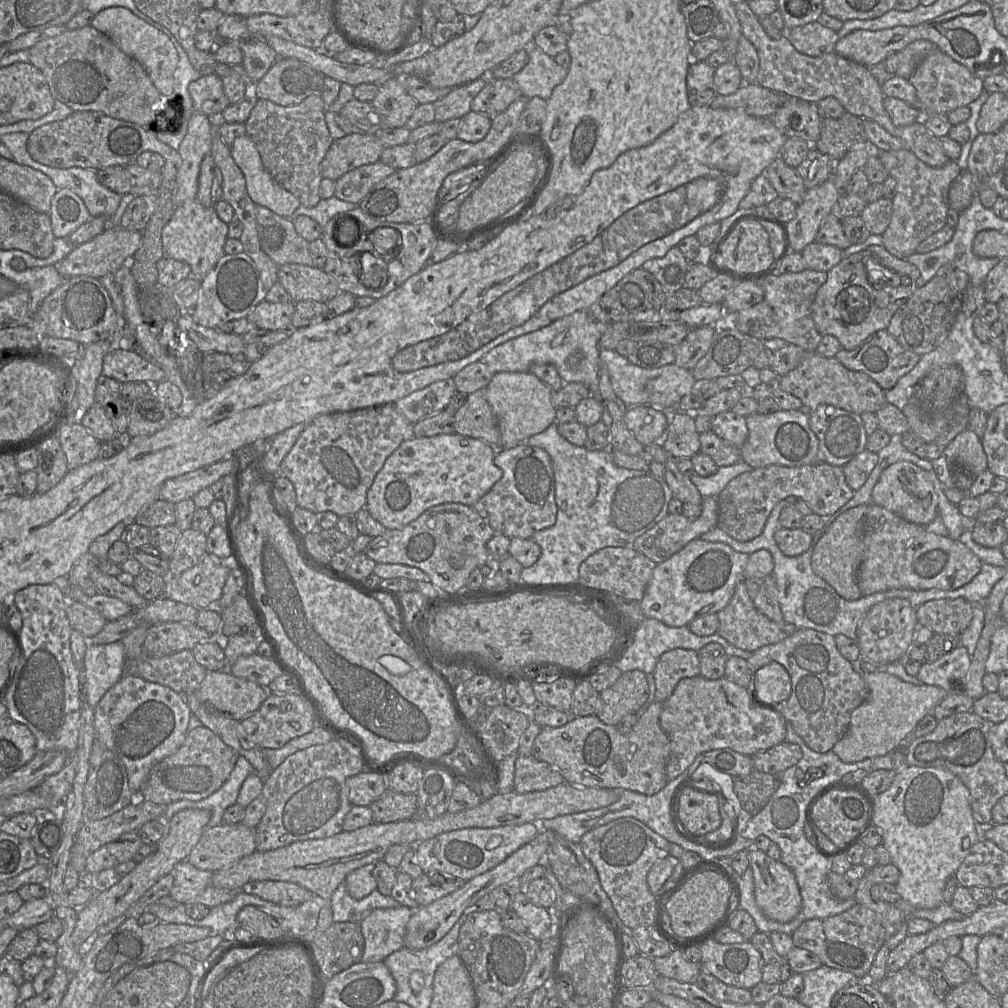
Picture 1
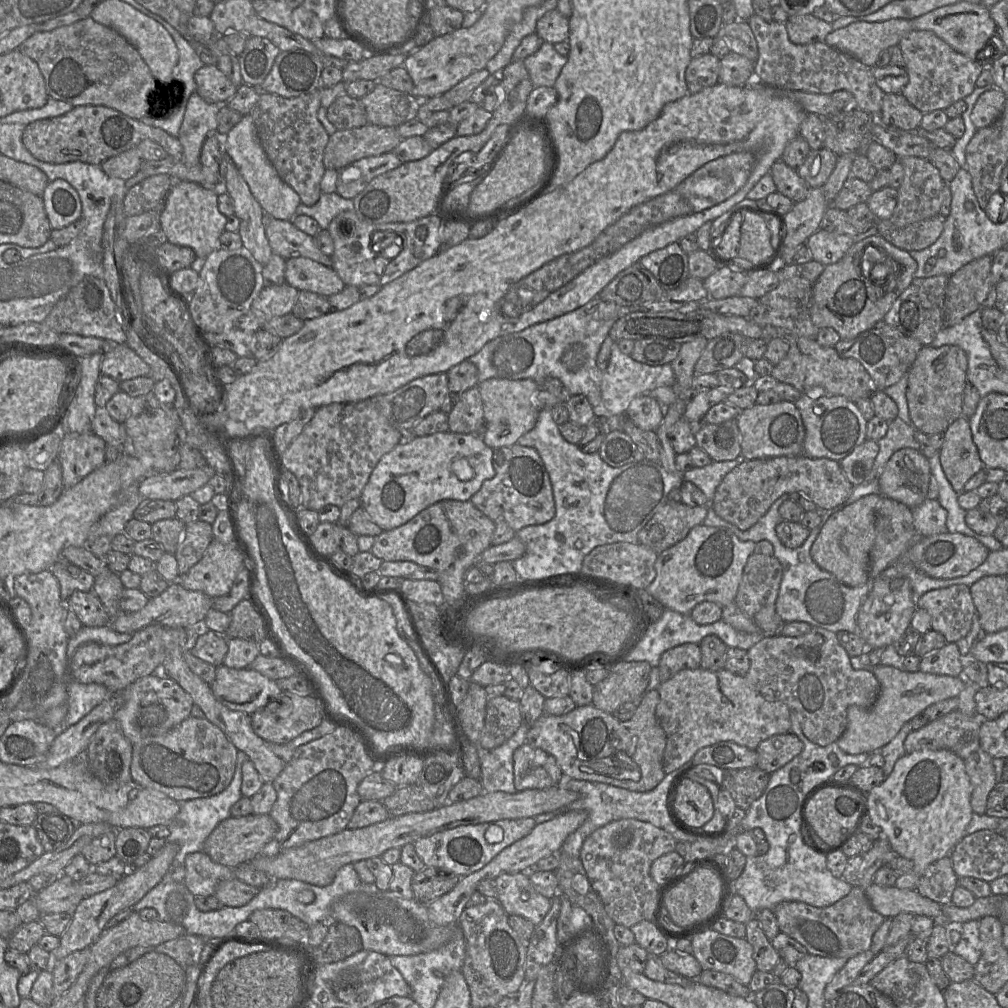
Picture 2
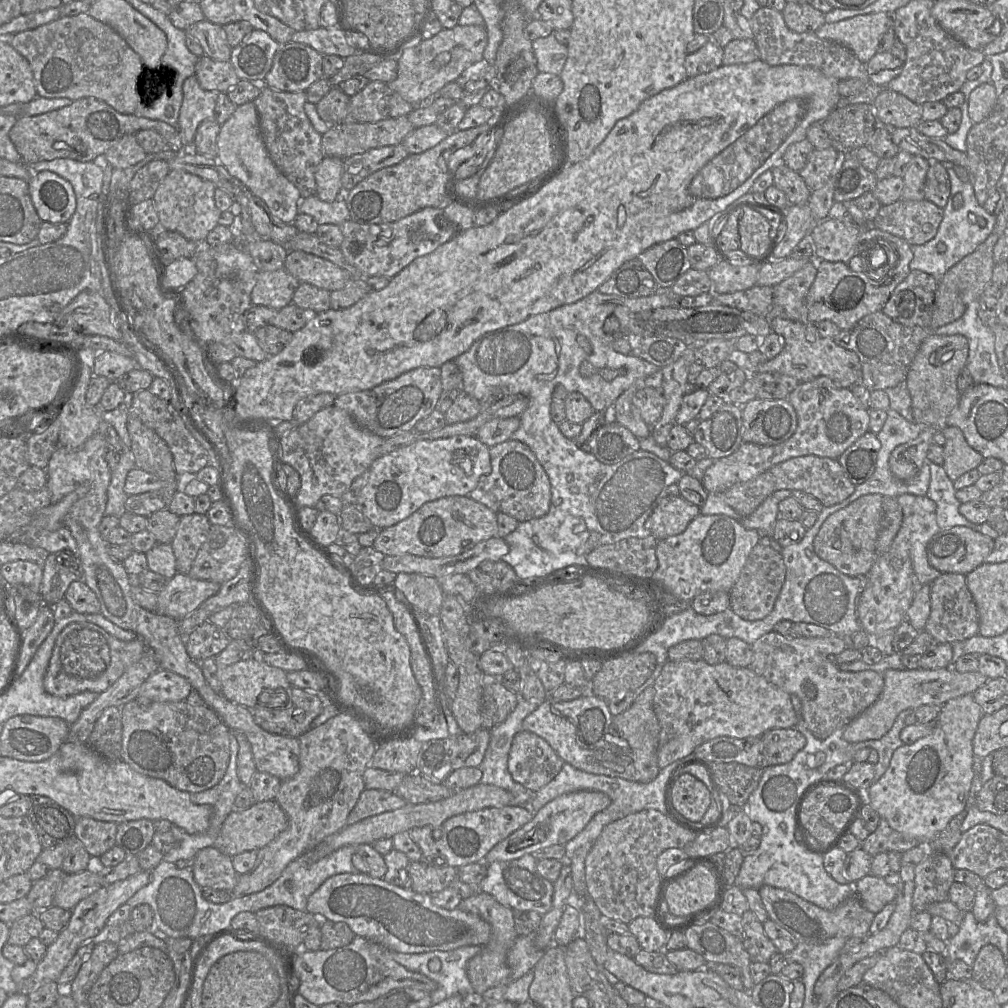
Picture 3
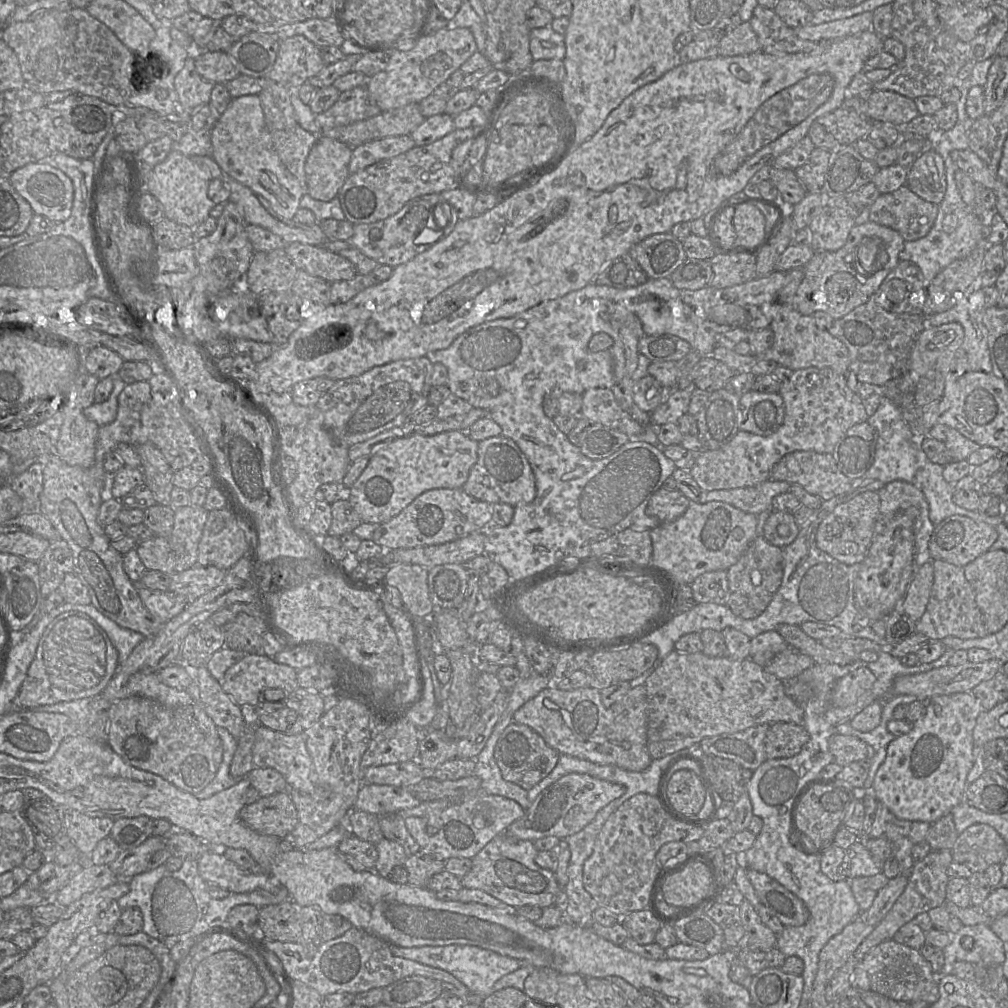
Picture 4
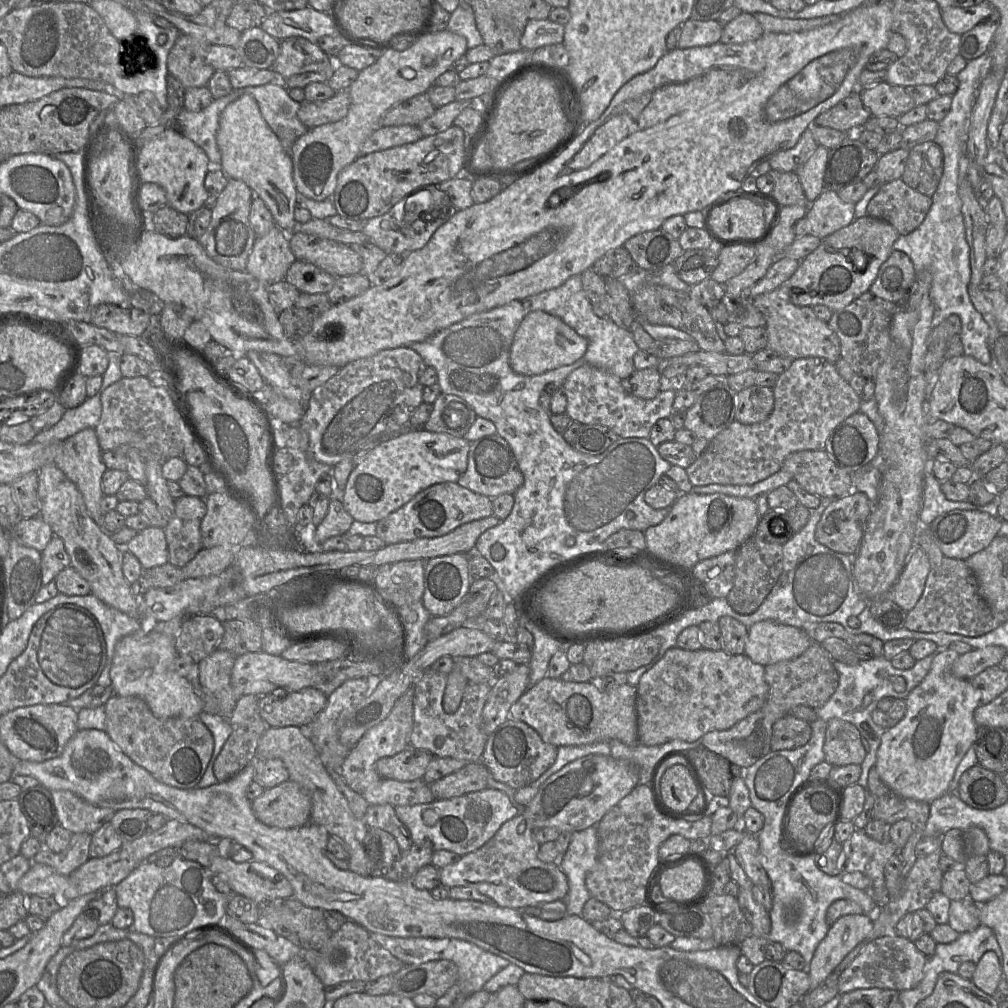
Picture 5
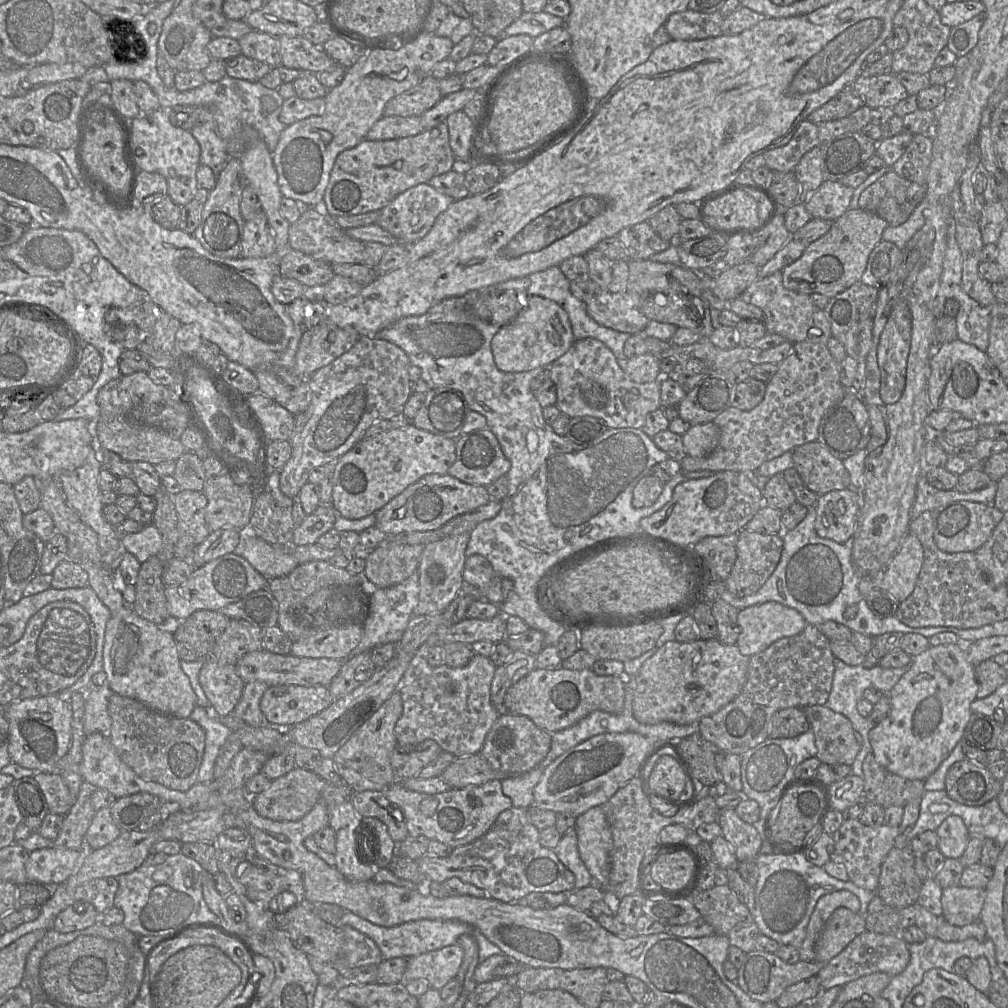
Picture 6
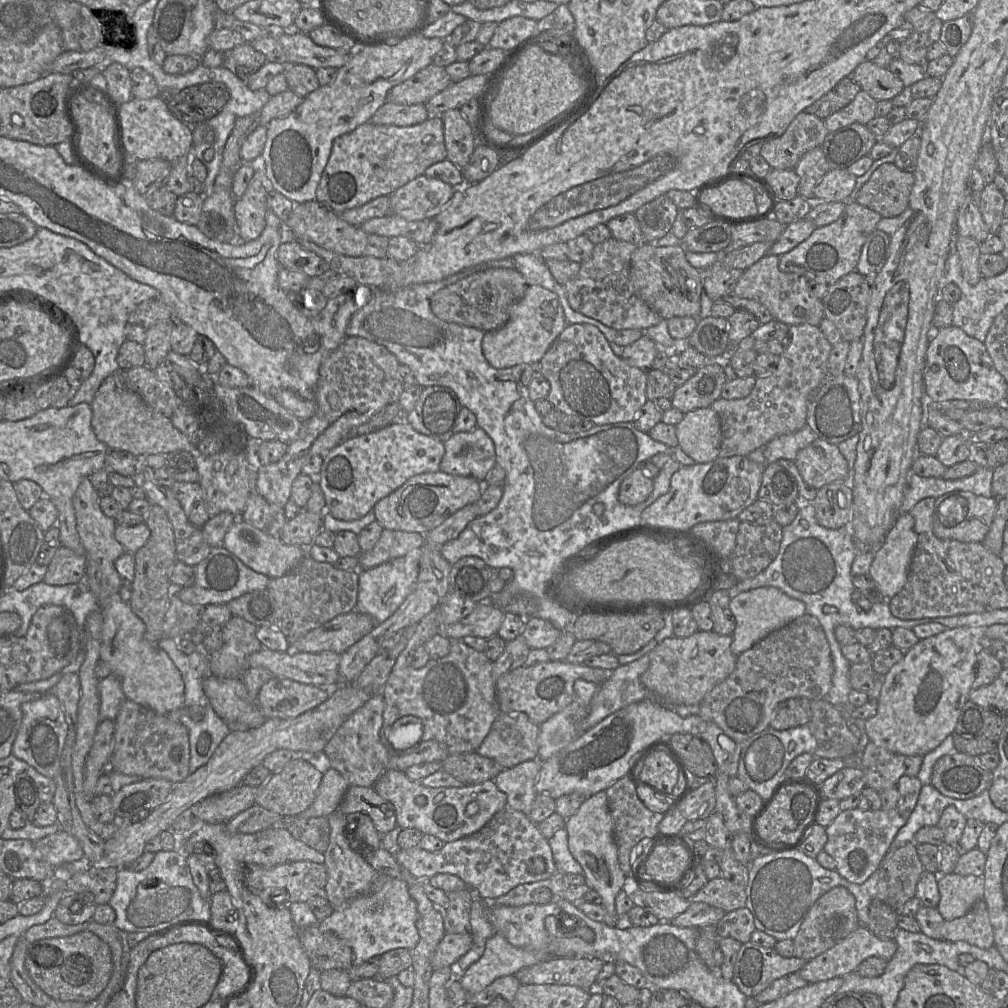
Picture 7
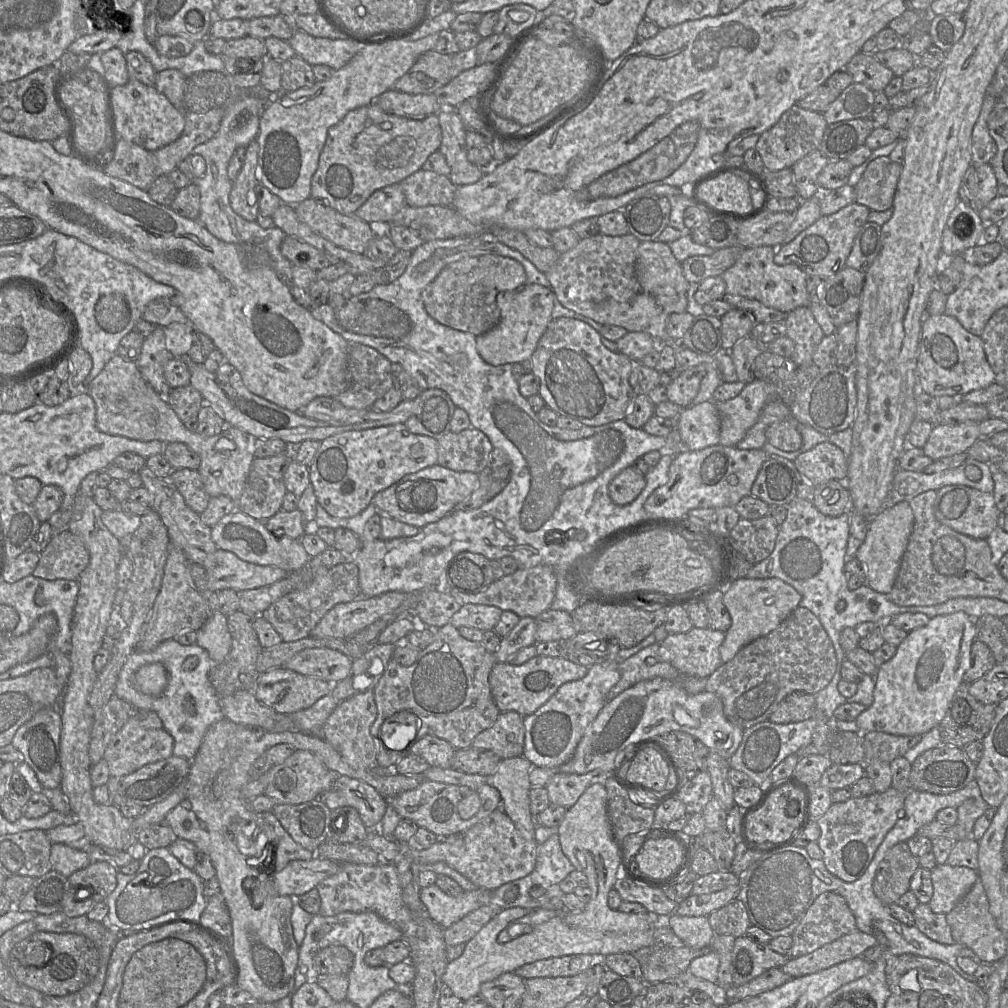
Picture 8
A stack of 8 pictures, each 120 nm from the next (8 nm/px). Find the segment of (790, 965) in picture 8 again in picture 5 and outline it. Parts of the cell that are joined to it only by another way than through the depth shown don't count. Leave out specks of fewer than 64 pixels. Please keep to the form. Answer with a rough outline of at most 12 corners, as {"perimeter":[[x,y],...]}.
{"perimeter":[[910,940],[869,941],[838,980],[840,995],[898,992],[923,979],[927,957]]}

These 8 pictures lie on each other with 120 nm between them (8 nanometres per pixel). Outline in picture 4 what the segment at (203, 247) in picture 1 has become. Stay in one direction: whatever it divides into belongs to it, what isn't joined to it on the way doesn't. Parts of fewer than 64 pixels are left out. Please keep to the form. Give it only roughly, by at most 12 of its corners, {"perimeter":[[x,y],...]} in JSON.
{"perimeter":[[172,150],[144,189],[164,217],[194,227],[216,205],[212,179]]}

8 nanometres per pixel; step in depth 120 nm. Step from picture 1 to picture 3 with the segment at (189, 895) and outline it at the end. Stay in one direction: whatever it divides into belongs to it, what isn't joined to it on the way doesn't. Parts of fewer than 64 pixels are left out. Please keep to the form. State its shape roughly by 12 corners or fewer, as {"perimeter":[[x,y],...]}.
{"perimeter":[[214,845],[191,860],[202,888],[231,891],[239,874]]}

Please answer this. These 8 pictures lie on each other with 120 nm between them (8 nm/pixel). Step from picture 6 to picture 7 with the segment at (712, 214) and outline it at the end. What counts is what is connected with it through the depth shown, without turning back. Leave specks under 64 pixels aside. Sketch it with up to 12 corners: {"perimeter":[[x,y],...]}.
{"perimeter":[[730,181],[701,195],[727,219],[757,215],[753,191]]}

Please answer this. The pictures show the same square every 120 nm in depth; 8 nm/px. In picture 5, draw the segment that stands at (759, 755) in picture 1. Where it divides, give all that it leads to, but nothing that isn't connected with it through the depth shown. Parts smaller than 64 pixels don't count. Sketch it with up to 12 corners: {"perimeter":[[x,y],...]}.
{"perimeter":[[787,714],[773,725],[771,751],[808,743],[810,723]]}

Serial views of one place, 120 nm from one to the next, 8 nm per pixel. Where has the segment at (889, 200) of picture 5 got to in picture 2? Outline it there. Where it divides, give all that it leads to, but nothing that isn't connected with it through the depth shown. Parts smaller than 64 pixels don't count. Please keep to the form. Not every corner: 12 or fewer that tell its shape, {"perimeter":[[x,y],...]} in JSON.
{"perimeter":[[939,214],[904,228],[876,220],[878,234],[905,251],[934,244],[943,232]]}

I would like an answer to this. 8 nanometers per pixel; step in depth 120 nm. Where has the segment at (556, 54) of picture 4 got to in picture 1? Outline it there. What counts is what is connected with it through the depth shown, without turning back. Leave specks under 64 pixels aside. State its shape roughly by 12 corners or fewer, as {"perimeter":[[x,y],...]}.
{"perimeter":[[535,40],[512,79],[522,95],[548,102],[569,70]]}

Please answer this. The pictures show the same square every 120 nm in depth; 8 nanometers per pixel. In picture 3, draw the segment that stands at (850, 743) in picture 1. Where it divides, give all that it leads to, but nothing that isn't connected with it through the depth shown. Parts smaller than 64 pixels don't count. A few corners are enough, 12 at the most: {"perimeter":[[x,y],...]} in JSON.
{"perimeter":[[886,670],[875,703],[843,730],[882,738],[904,710],[943,705],[989,679],[979,671]]}

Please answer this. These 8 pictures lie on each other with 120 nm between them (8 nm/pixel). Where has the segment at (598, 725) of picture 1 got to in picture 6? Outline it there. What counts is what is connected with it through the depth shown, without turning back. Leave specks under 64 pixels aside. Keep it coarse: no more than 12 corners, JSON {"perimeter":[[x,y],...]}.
{"perimeter":[[534,669],[502,712],[554,733],[621,713],[625,676]]}

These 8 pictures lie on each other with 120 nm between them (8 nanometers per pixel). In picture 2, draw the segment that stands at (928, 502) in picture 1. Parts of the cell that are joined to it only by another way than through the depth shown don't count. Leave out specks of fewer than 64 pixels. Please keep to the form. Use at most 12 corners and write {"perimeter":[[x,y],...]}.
{"perimeter":[[900,449],[880,494],[913,509],[927,499],[929,461]]}

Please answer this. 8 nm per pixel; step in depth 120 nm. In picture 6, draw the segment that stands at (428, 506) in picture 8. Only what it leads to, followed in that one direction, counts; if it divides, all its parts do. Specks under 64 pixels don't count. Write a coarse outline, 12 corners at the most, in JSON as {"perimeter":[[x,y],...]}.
{"perimeter":[[428,474],[376,512],[387,537],[487,504],[484,486]]}

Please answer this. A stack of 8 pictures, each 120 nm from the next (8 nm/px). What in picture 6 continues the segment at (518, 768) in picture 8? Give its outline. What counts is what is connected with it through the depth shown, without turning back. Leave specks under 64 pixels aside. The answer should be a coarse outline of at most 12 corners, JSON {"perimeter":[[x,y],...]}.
{"perimeter":[[535,767],[501,780],[514,807],[533,804],[534,788],[544,771]]}

